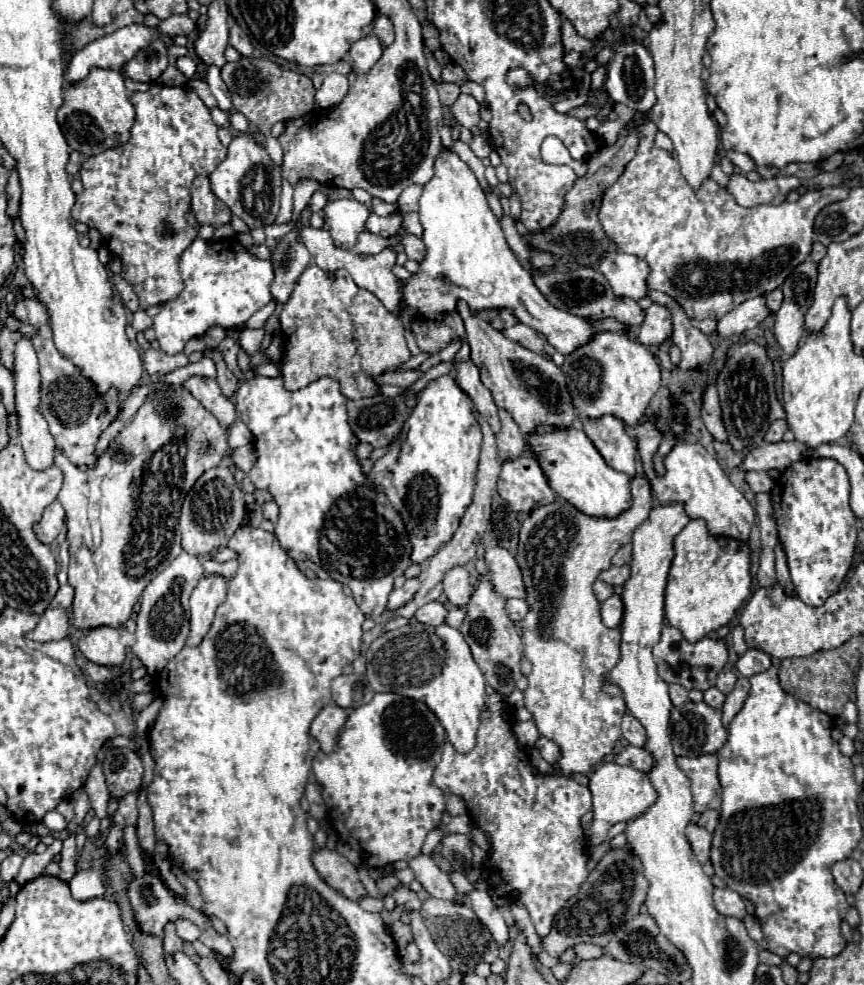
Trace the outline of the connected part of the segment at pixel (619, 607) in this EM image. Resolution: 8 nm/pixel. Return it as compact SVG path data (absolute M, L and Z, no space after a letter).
M612 595L610 599L600 603L600 617L606 627L616 629L622 621L622 613L624 613L624 605L622 605L620 595Z

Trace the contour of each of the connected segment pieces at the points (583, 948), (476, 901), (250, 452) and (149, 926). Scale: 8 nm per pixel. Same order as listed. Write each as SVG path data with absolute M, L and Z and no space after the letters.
M580 943L574 947L576 955L581 960L602 957L606 951L594 943Z
M480 889L470 891L468 893L468 905L474 909L476 917L488 927L488 931L492 933L492 937L496 939L498 945L504 945L510 939L508 937L508 925L504 923L504 917L502 917L500 909L494 905L488 891L480 891Z
M248 445L248 447L242 447L242 449L236 449L236 461L242 461L242 471L250 471L250 467L254 465L254 445Z
M146 871L142 879L134 879L128 889L132 909L136 911L136 921L144 933L162 935L168 921L190 919L200 929L208 929L210 921L206 915L190 907L180 905L174 893L162 883L160 877Z

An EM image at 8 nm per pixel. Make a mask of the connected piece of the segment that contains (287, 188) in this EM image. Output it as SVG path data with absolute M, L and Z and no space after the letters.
M284 179L282 181L282 205L276 217L276 223L286 223L292 219L292 185Z

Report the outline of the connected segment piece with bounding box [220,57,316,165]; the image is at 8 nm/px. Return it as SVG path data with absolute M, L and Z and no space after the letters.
M242 57L238 63L226 63L222 69L222 81L226 83L232 105L236 111L244 113L250 123L254 123L268 139L266 139L266 151L274 159L274 163L282 165L282 147L280 143L270 135L270 129L278 121L290 121L298 119L298 115L306 115L312 111L314 105L314 87L312 81L306 75L280 69L270 59L258 59L258 57Z

